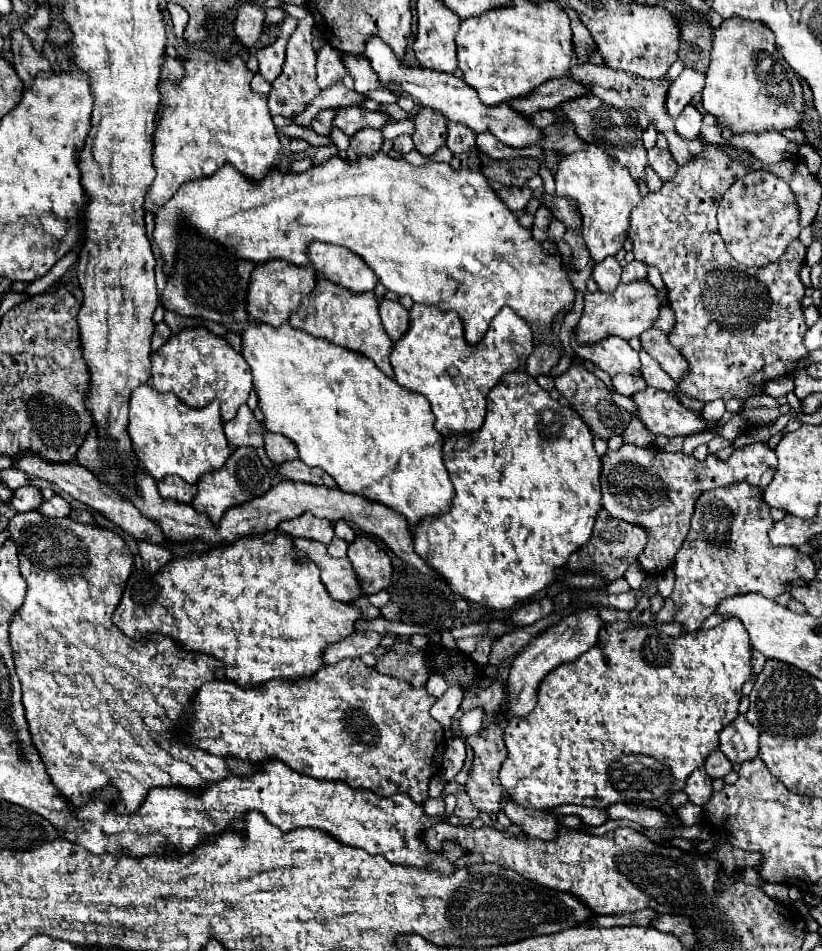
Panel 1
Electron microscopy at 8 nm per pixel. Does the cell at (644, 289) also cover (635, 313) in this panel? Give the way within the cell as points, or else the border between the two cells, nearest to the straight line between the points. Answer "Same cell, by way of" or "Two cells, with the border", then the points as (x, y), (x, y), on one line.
Same cell, by way of (647, 298)

